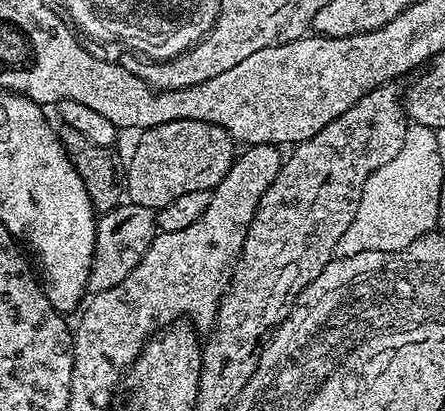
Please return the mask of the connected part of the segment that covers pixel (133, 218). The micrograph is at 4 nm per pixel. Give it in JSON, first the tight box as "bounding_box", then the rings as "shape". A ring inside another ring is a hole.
{"bounding_box":[87,201,160,294],"shape":[[[129,201],[119,204],[114,210],[103,212],[97,220],[93,263],[87,283],[87,290],[91,294],[98,294],[120,285],[120,282],[132,273],[132,269],[136,269],[136,265],[144,257],[144,253],[150,248],[160,230],[155,208],[136,205]]]}

